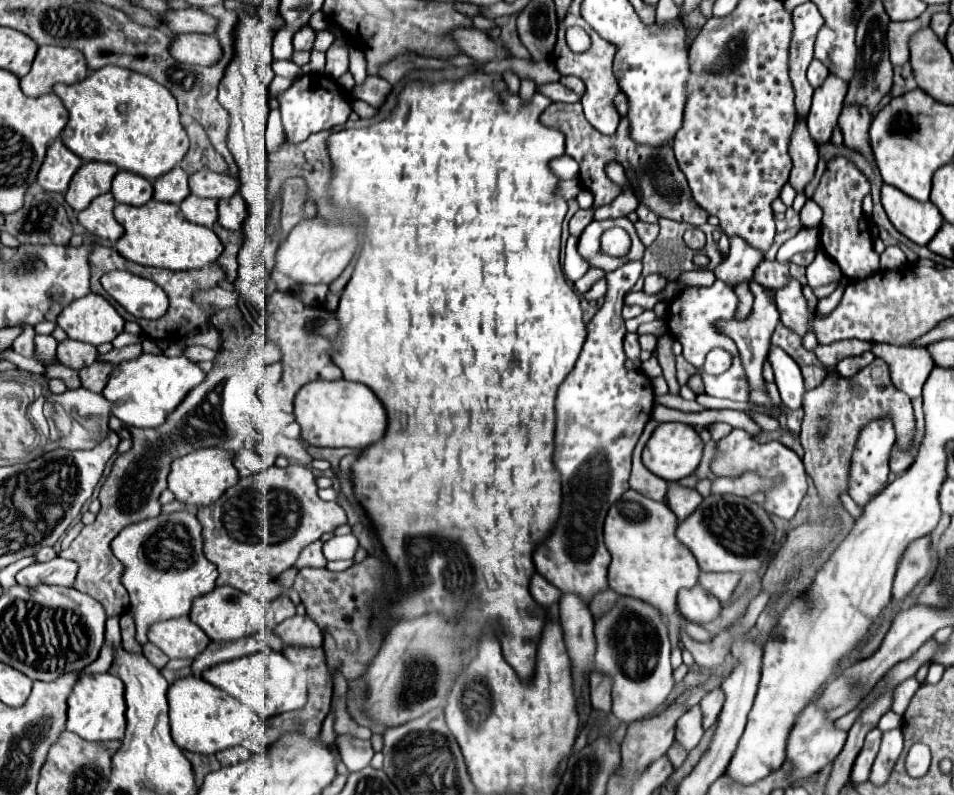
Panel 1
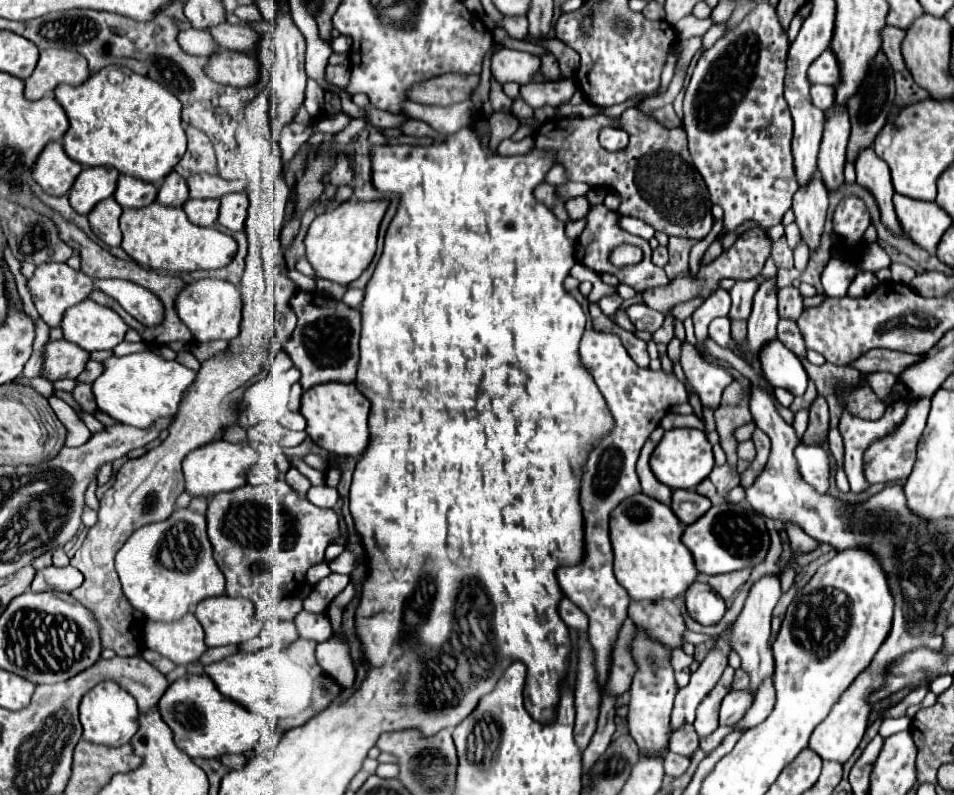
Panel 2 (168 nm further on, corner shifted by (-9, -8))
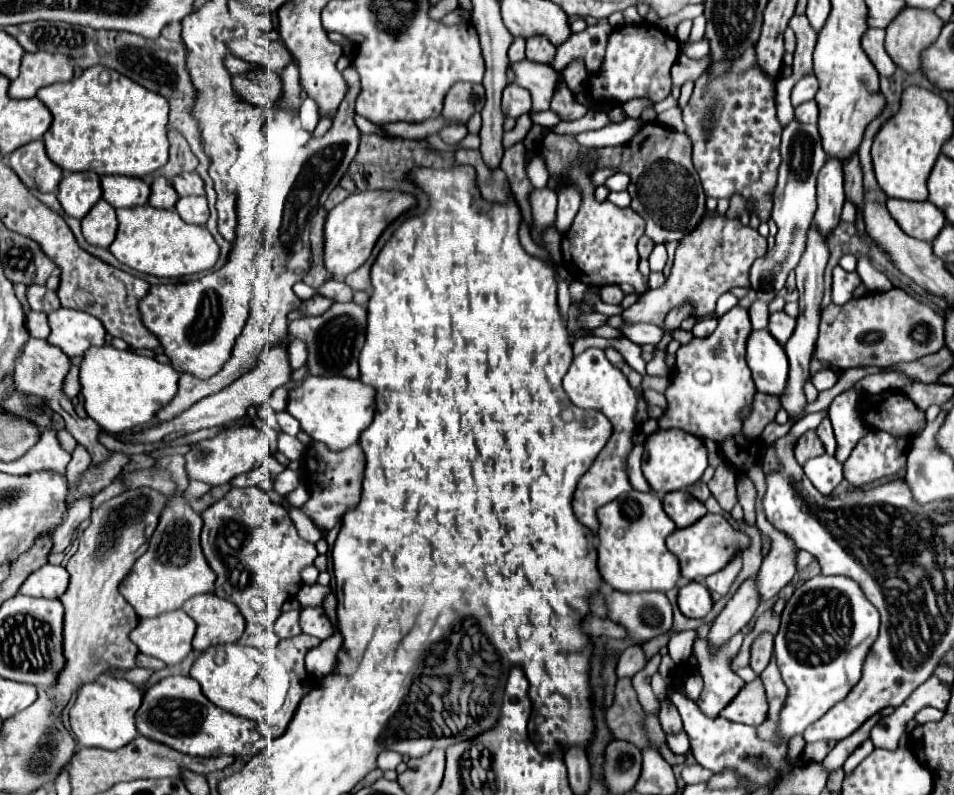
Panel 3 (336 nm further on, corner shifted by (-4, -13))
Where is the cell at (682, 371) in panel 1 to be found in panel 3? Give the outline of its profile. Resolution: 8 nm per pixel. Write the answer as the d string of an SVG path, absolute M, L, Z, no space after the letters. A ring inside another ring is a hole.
M737 304L719 318L719 326L709 338L693 338L689 344L683 344L677 350L675 376L671 376L671 386L665 392L669 406L659 418L659 428L663 430L681 428L693 436L715 440L723 456L741 472L759 460L761 446L759 440L743 438L739 418L741 408L751 404L755 394L751 370L745 362L745 342L749 334L749 312Z

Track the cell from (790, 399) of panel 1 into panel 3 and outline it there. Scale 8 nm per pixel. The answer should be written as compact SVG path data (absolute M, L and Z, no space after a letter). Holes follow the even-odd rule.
M757 330L747 340L747 366L757 392L781 396L789 378L789 360L783 346L767 332Z

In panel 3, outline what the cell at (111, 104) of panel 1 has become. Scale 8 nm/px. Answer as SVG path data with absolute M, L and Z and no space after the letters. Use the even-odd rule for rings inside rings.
M103 66L87 68L79 78L73 78L65 84L51 84L37 92L37 98L49 108L53 114L53 124L43 136L47 156L67 172L95 170L99 176L103 174L119 174L143 178L159 170L167 164L169 158L169 138L167 138L167 122L169 122L169 106L167 100L147 88L135 84L123 74L113 74L111 82L103 86L99 82L99 72Z

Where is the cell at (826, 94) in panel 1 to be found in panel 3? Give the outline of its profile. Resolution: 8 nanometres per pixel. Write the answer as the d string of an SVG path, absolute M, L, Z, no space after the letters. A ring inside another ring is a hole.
M827 158L825 166L817 174L817 212L813 218L823 236L827 236L839 224L843 202L845 192L841 162L837 158Z

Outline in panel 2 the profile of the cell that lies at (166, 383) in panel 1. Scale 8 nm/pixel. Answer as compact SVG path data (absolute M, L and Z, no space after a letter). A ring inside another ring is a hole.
M152 351L132 353L126 357L112 355L102 365L102 375L92 383L98 409L110 415L114 421L142 429L162 417L172 417L178 411L186 389L196 379L192 369L180 365L178 361L168 361L160 355L154 355Z

